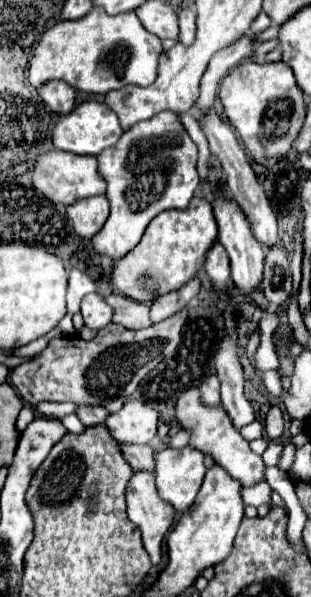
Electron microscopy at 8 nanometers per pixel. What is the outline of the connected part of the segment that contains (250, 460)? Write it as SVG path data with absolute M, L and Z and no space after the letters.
M197 387L187 389L181 393L181 397L177 399L175 405L175 417L181 425L181 429L189 431L189 447L199 449L201 453L213 457L215 461L219 461L219 465L241 485L255 485L259 481L265 481L263 471L265 471L265 463L261 459L261 455L255 455L249 447L249 443L239 435L239 431L235 429L231 417L227 417L227 411L223 409L223 405L211 407L211 405L203 405L201 401L201 393Z

